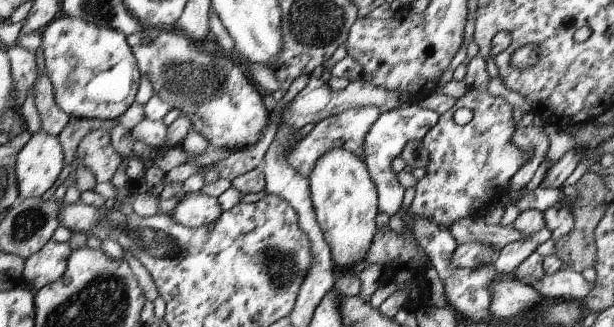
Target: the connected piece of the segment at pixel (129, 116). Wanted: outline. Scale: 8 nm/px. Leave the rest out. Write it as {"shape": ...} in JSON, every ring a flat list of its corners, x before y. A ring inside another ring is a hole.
{"shape":[[132,103,132,107,128,107,128,111,124,115,120,115,118,119,114,121,100,121,100,119,74,119,70,117,68,123,64,125,64,129,60,131,58,135,58,143,62,147,62,155,64,155,64,161,62,165,70,165,76,157,76,149,78,149,78,143,84,135,92,133,92,131,108,131,114,129,114,127,122,127,126,131,130,131,136,123,144,121,144,105,138,105,138,103]]}

